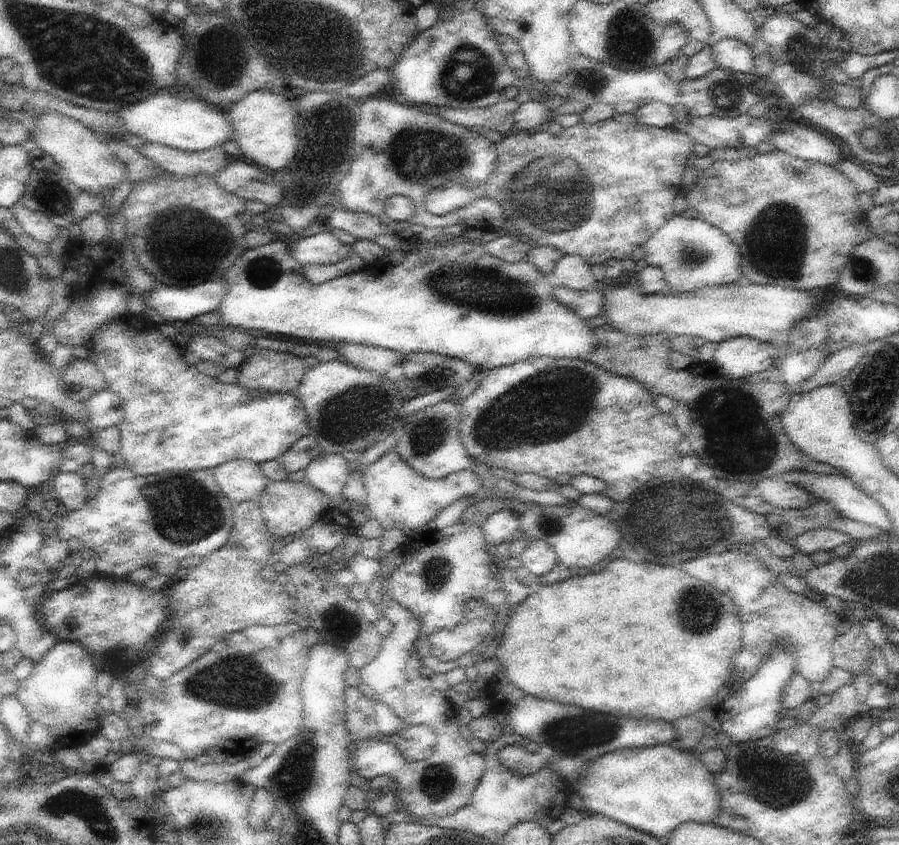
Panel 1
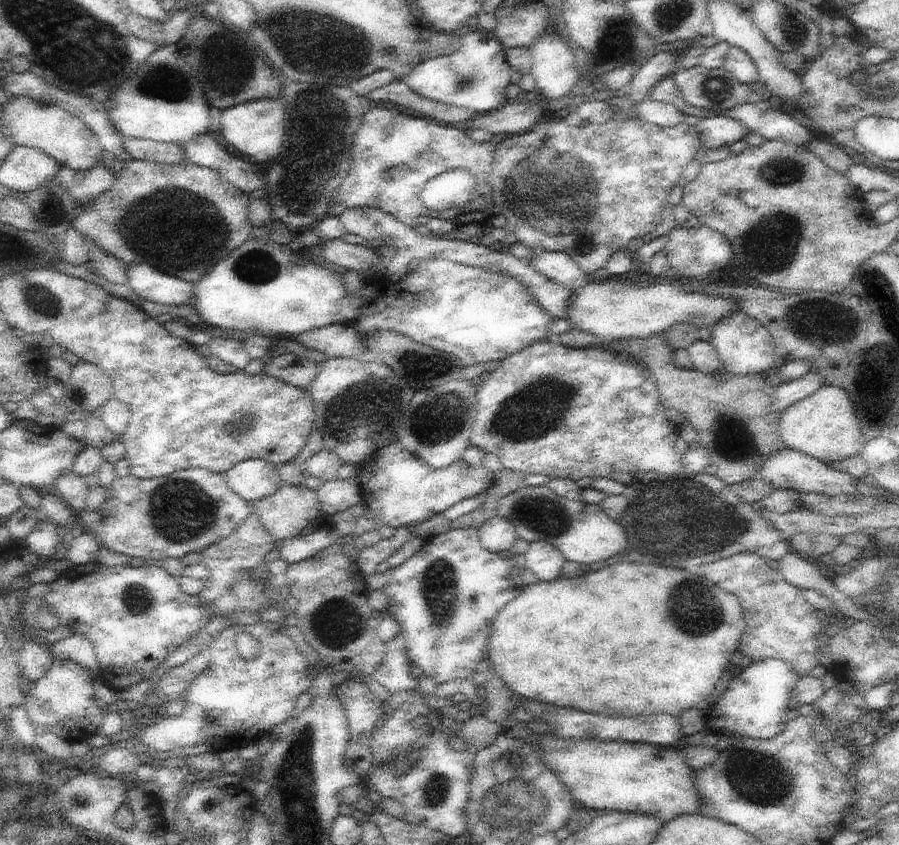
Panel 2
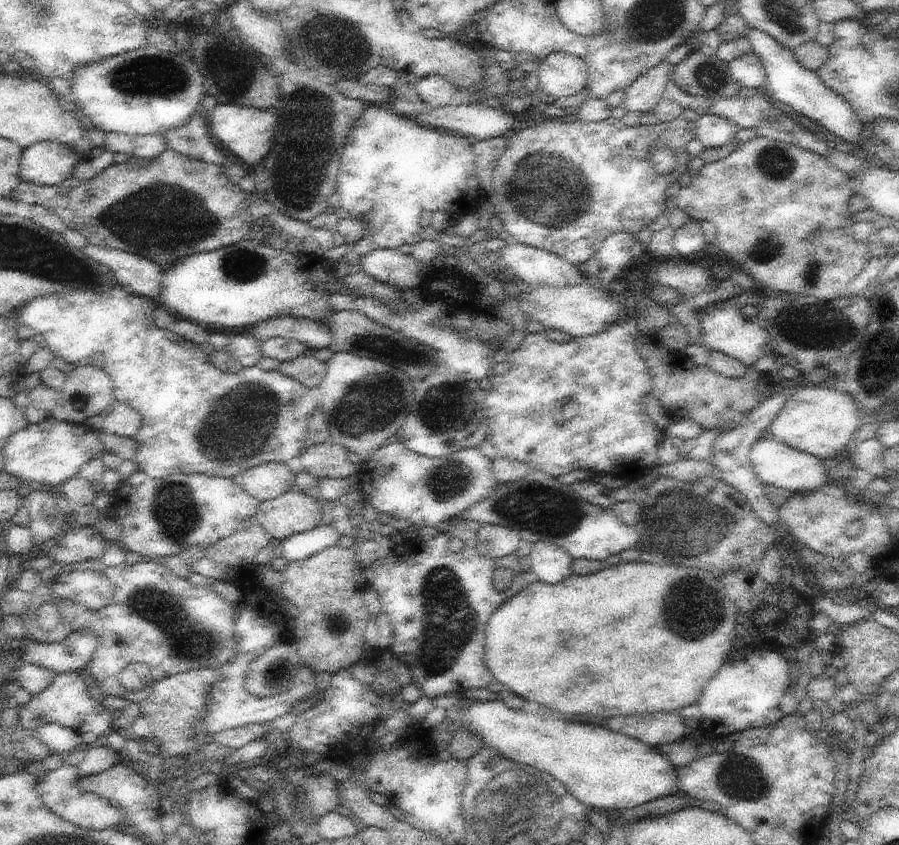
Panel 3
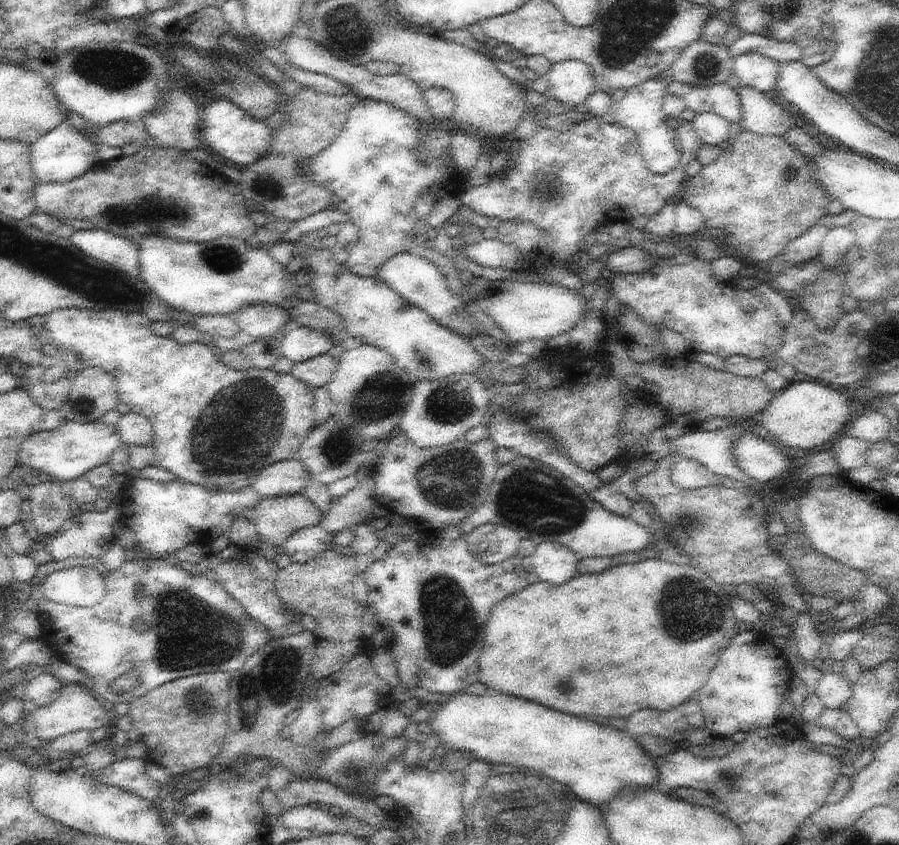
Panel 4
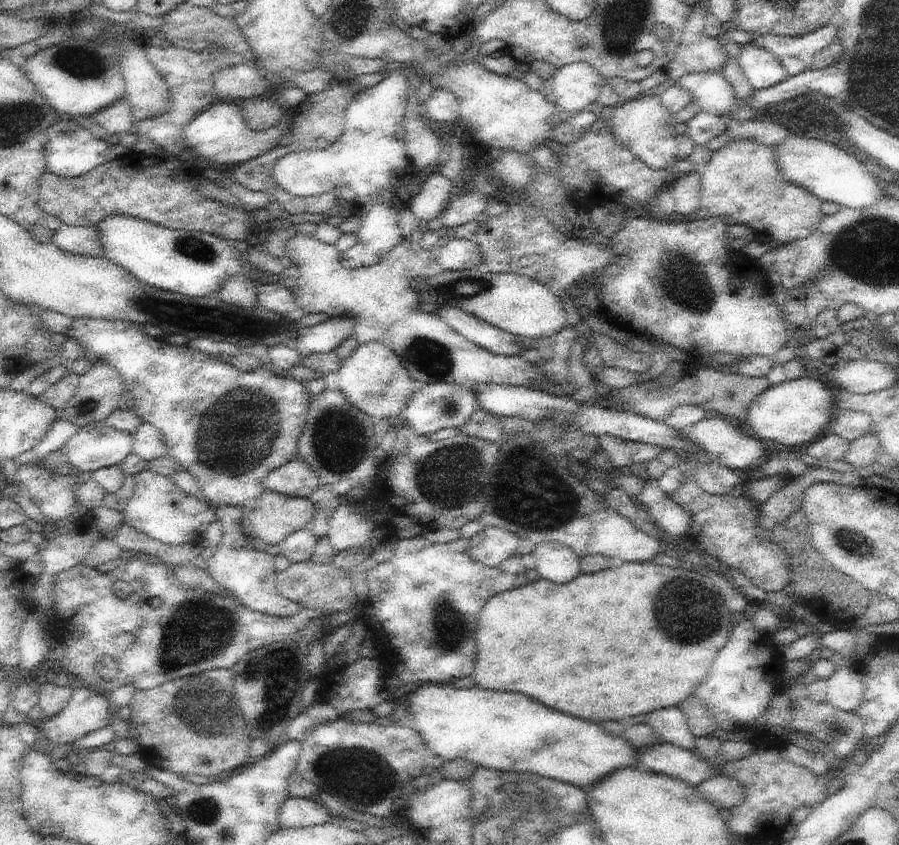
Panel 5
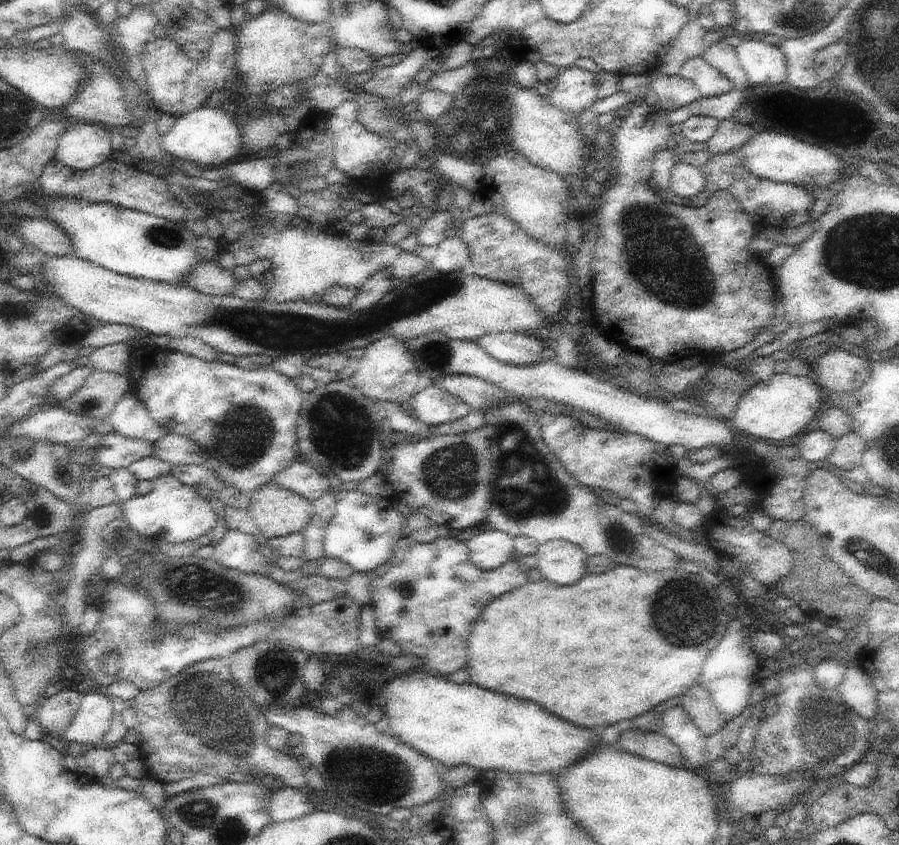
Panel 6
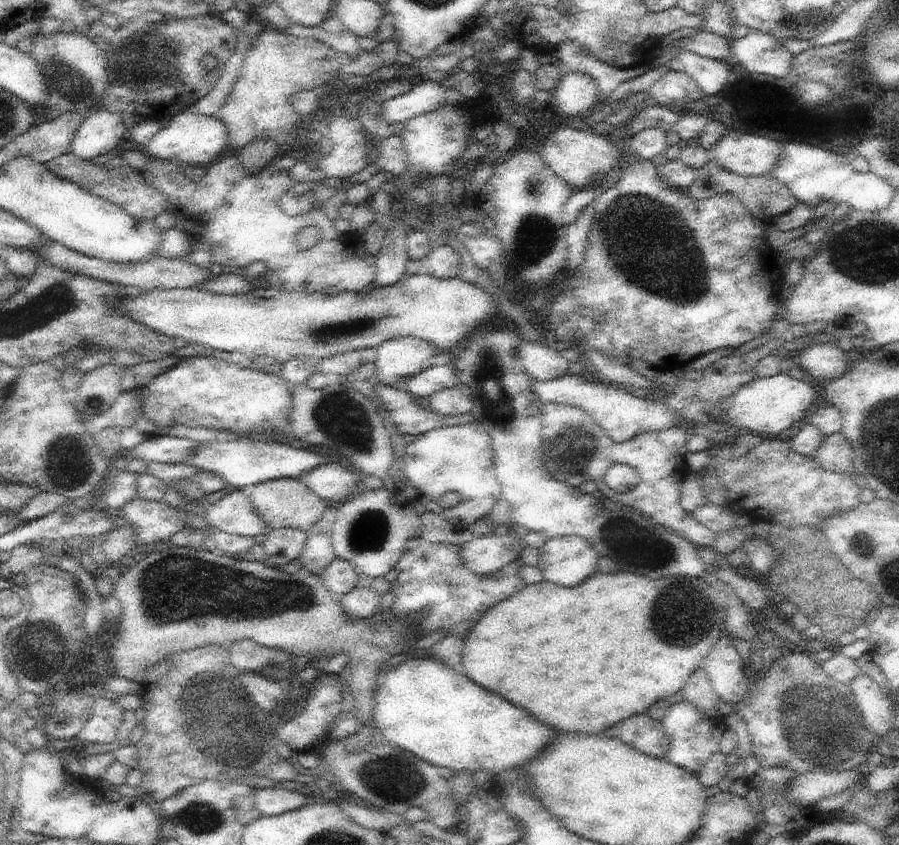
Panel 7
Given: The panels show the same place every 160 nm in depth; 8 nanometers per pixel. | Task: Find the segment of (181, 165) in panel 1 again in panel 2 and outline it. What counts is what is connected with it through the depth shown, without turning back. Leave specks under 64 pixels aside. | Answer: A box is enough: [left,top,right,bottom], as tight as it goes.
[121,137,186,165]

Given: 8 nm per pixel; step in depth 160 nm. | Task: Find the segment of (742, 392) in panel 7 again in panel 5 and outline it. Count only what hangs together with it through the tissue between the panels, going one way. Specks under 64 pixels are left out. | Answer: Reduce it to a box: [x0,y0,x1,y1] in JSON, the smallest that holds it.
[746,376,837,446]

